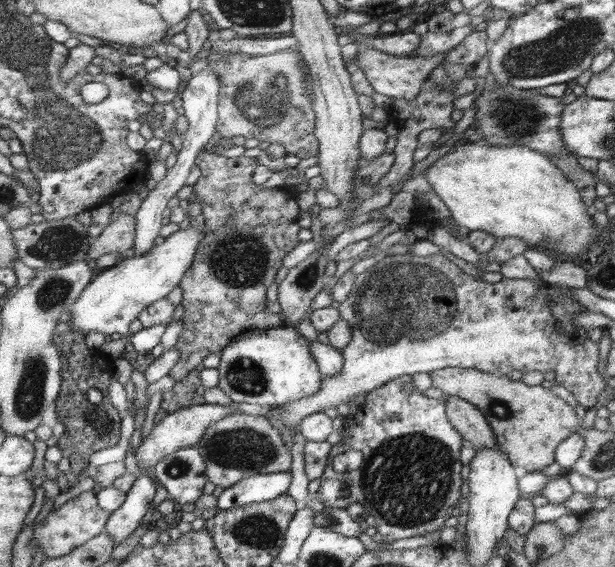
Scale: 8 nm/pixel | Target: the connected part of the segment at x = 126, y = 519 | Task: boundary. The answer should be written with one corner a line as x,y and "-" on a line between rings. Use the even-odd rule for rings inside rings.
148,474
138,475
126,493
125,501
111,513
106,524
106,530
113,536
115,546
149,518
155,493
157,493
155,480

